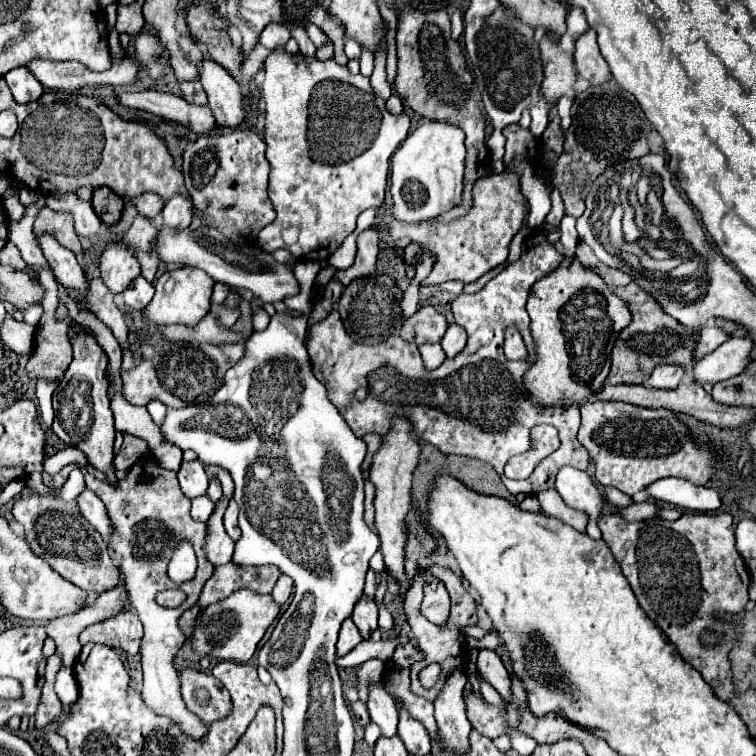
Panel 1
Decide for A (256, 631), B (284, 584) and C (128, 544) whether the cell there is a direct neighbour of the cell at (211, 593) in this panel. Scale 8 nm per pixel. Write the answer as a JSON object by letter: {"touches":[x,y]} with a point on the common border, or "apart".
{"A":{"touches":[235,591]},"B":{"touches":[275,583]},"C":{"touches":[204,584]}}

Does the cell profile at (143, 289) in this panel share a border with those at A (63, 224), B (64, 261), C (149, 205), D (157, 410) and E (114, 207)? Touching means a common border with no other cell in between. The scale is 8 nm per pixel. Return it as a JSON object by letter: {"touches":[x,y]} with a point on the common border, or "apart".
{"A":"apart","B":"apart","C":"apart","D":"apart","E":"apart"}

